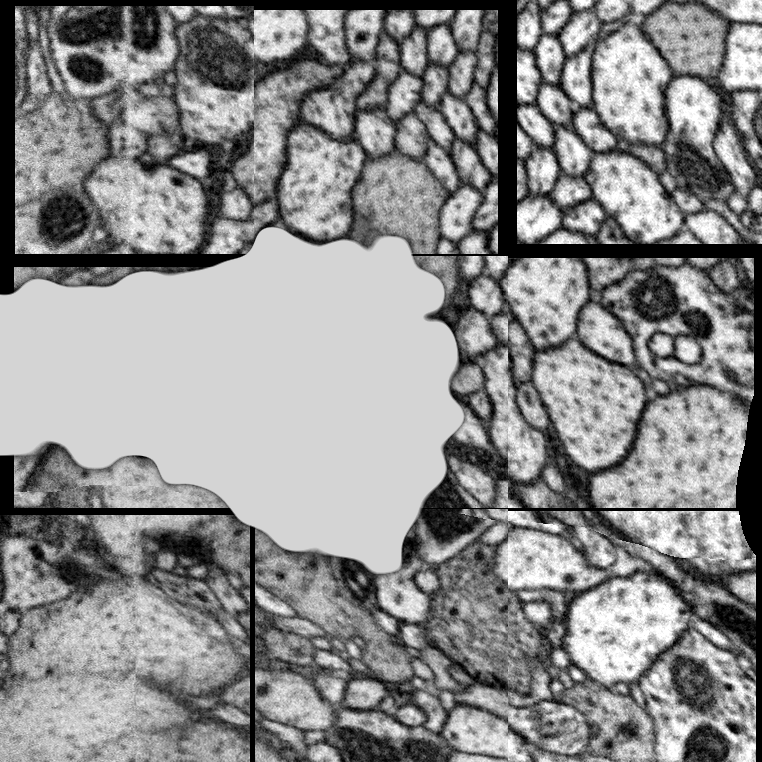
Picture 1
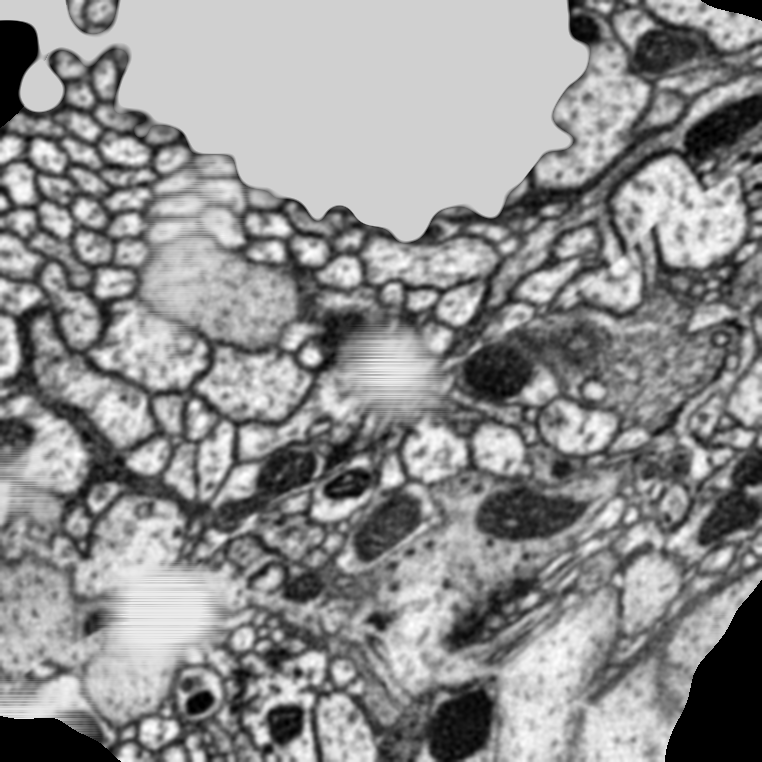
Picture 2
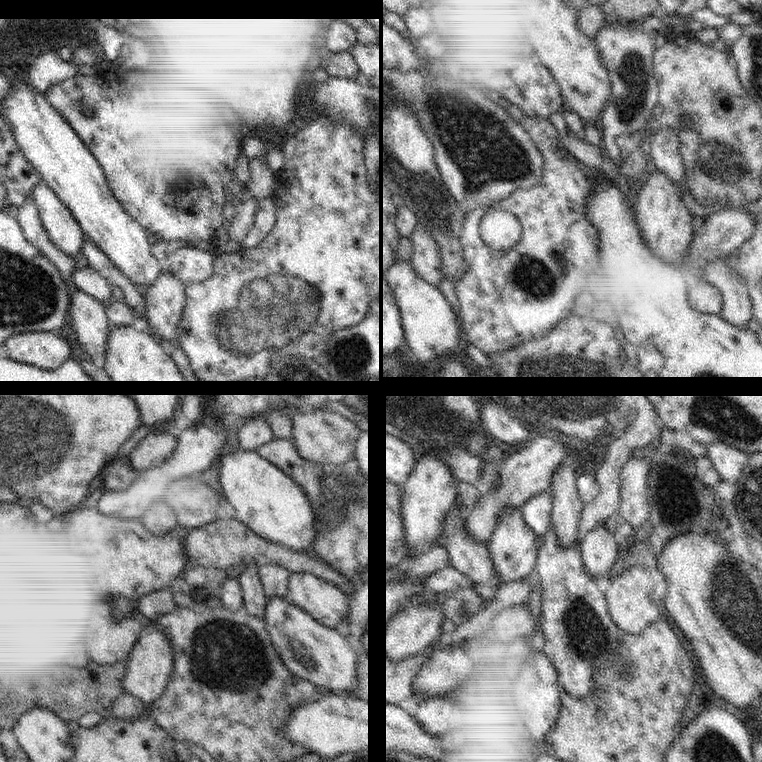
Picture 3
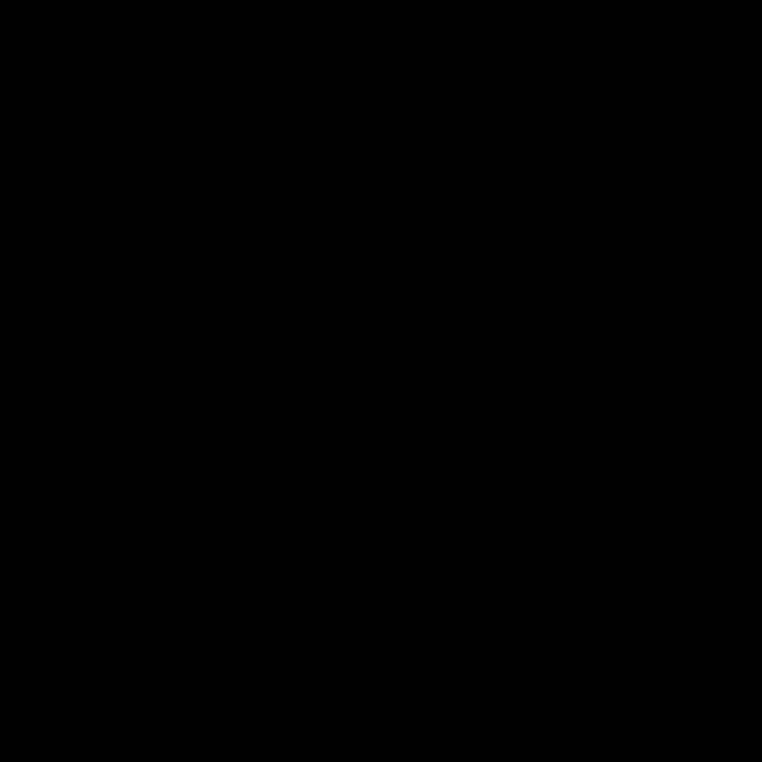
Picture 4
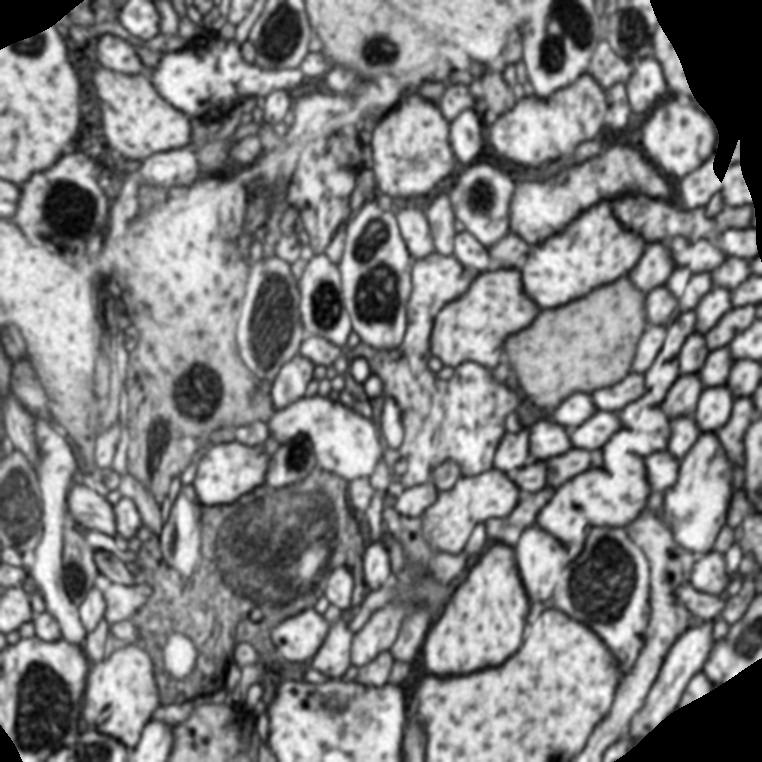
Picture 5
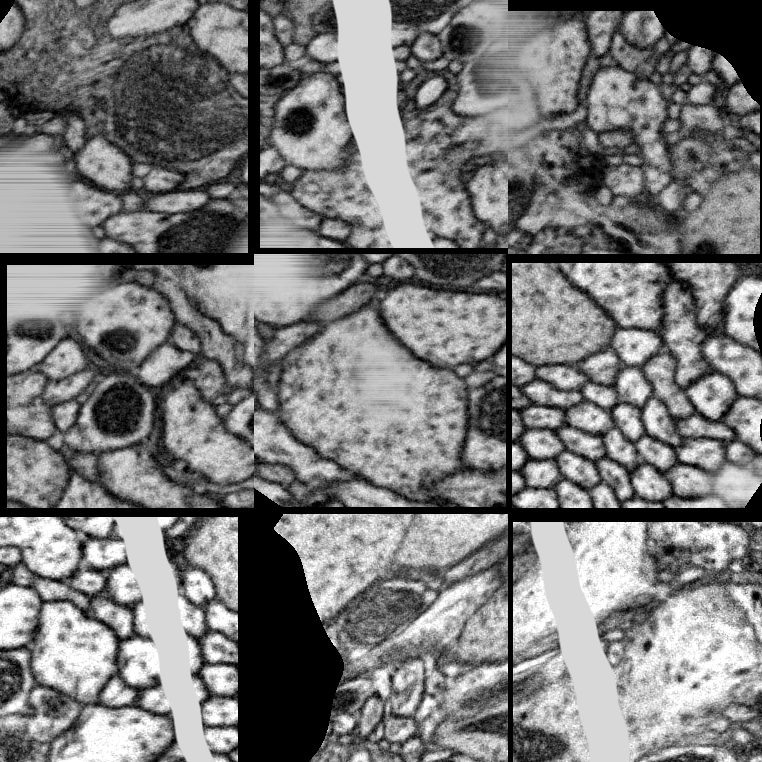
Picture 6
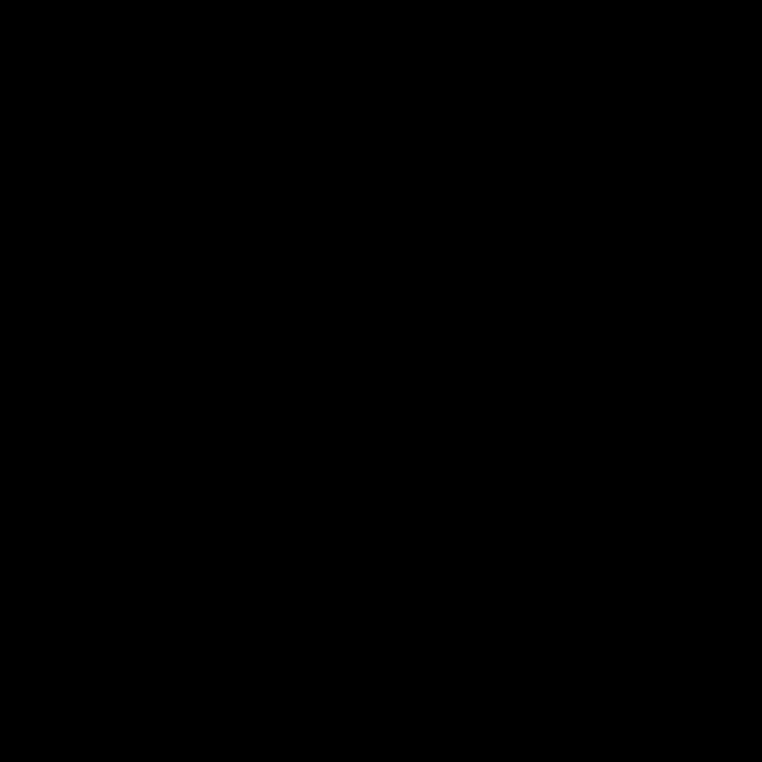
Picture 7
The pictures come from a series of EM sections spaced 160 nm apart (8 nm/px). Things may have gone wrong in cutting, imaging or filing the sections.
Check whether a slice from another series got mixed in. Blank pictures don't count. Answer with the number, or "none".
3

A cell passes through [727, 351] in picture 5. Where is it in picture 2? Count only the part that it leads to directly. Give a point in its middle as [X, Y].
[169, 158]

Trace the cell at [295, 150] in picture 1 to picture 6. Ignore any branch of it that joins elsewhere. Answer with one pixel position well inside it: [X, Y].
[627, 285]

